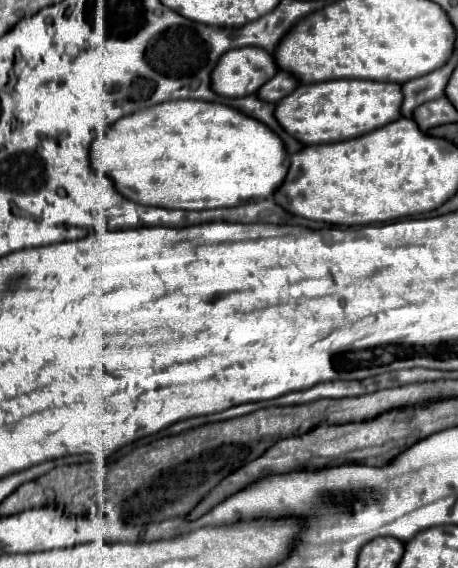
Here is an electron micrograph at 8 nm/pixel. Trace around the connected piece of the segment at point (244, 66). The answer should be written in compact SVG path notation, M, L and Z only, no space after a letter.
M246 46L242 50L228 50L212 70L210 88L228 98L256 94L258 88L276 74L276 64L266 50Z

